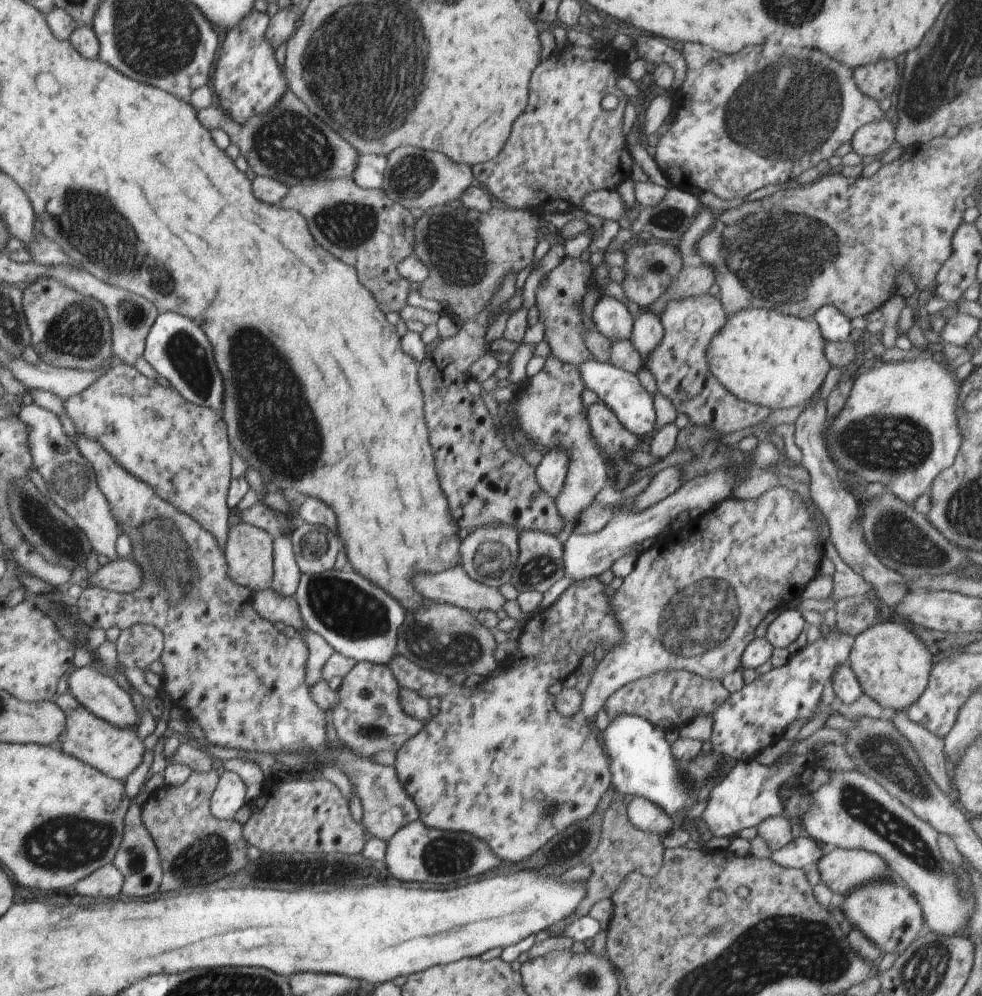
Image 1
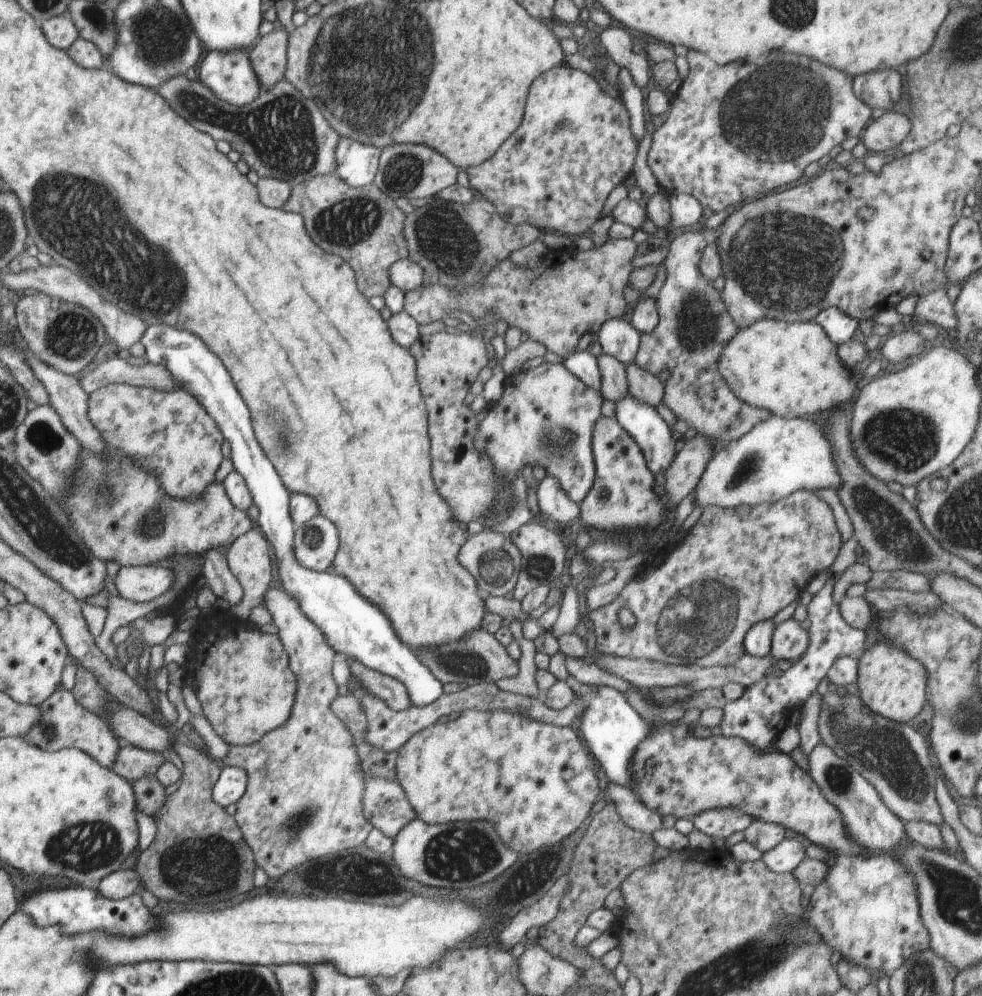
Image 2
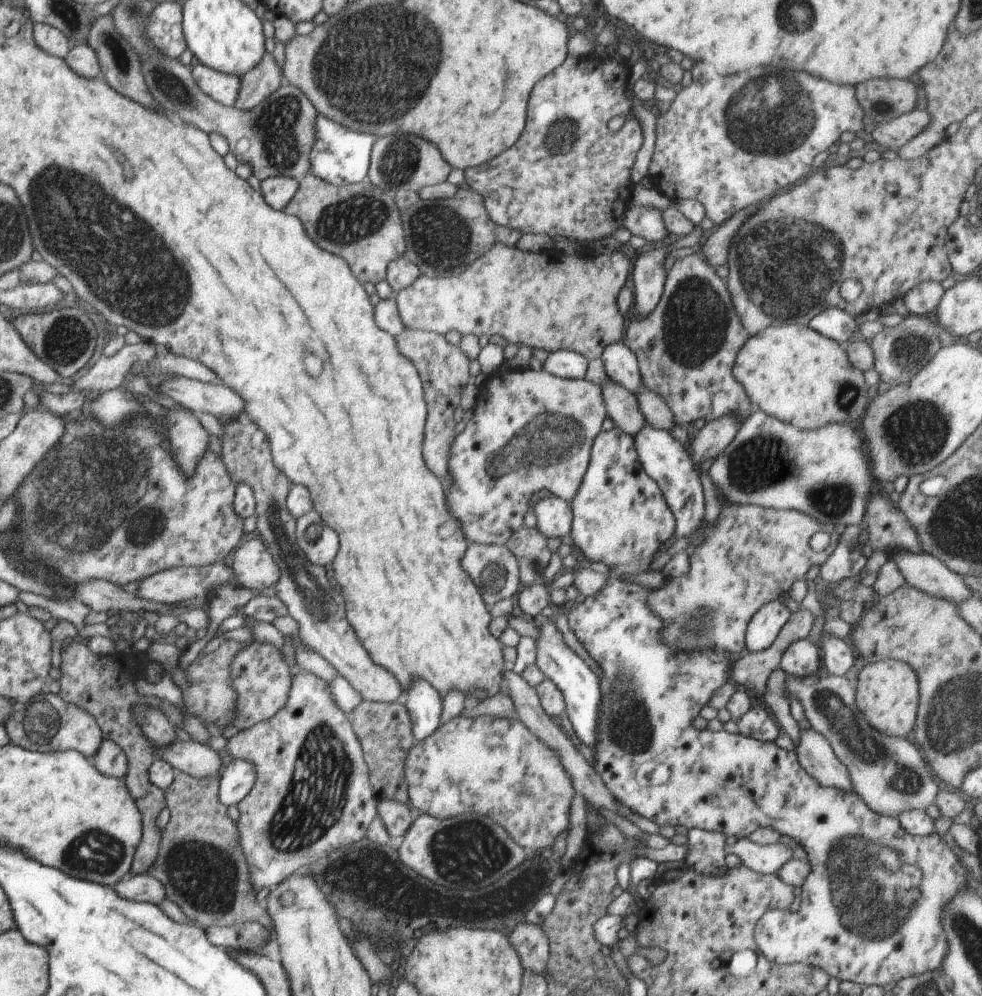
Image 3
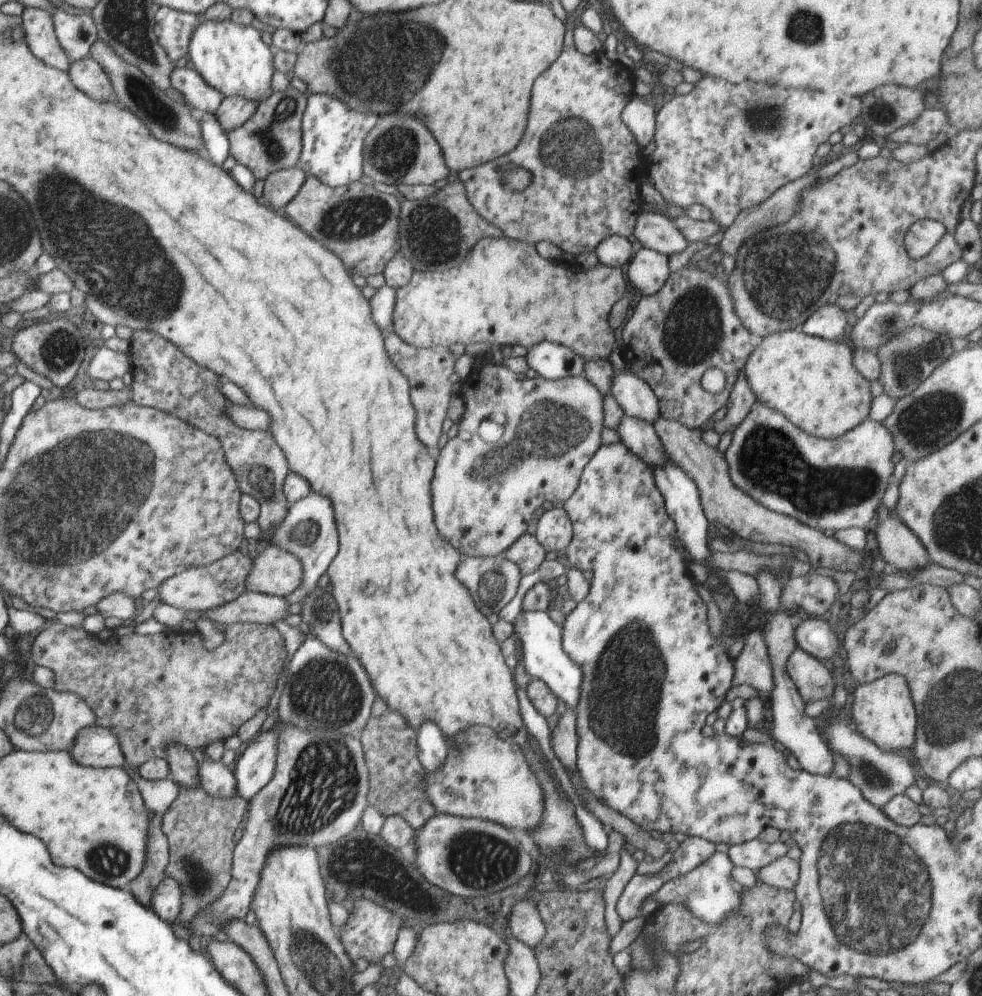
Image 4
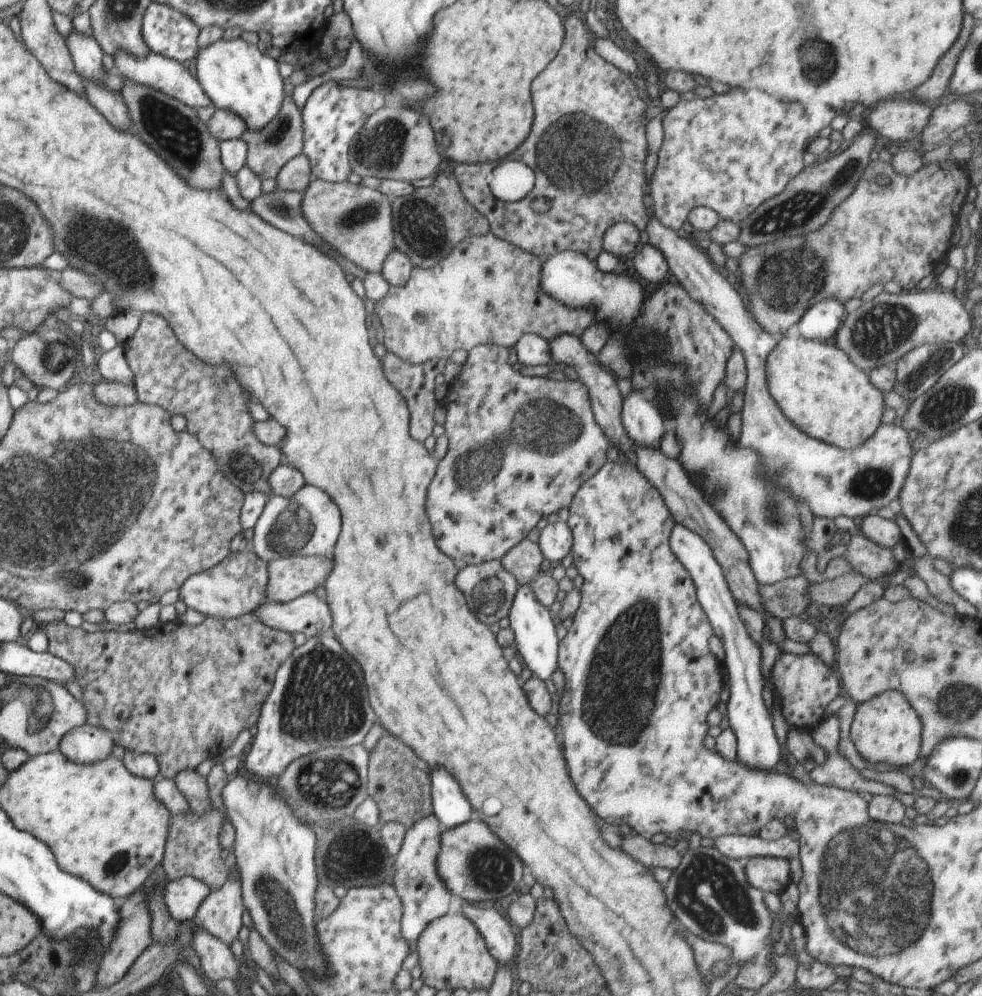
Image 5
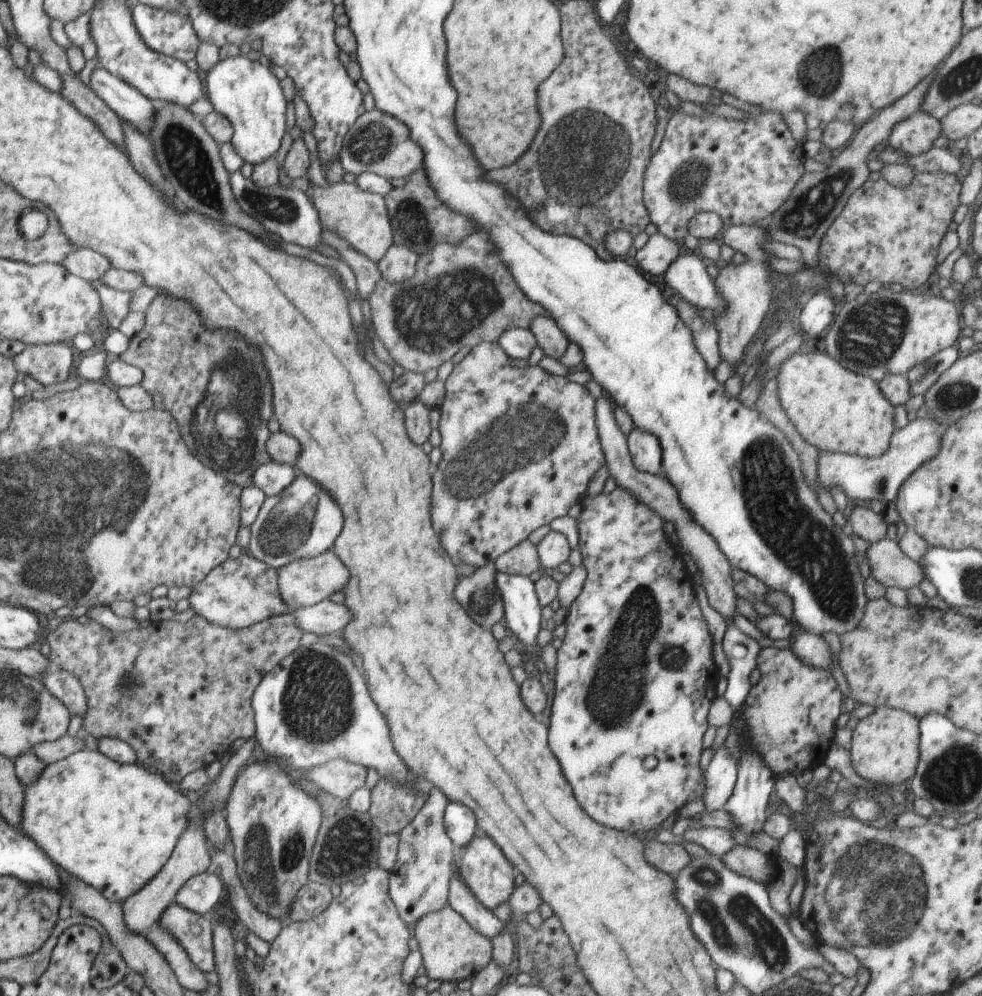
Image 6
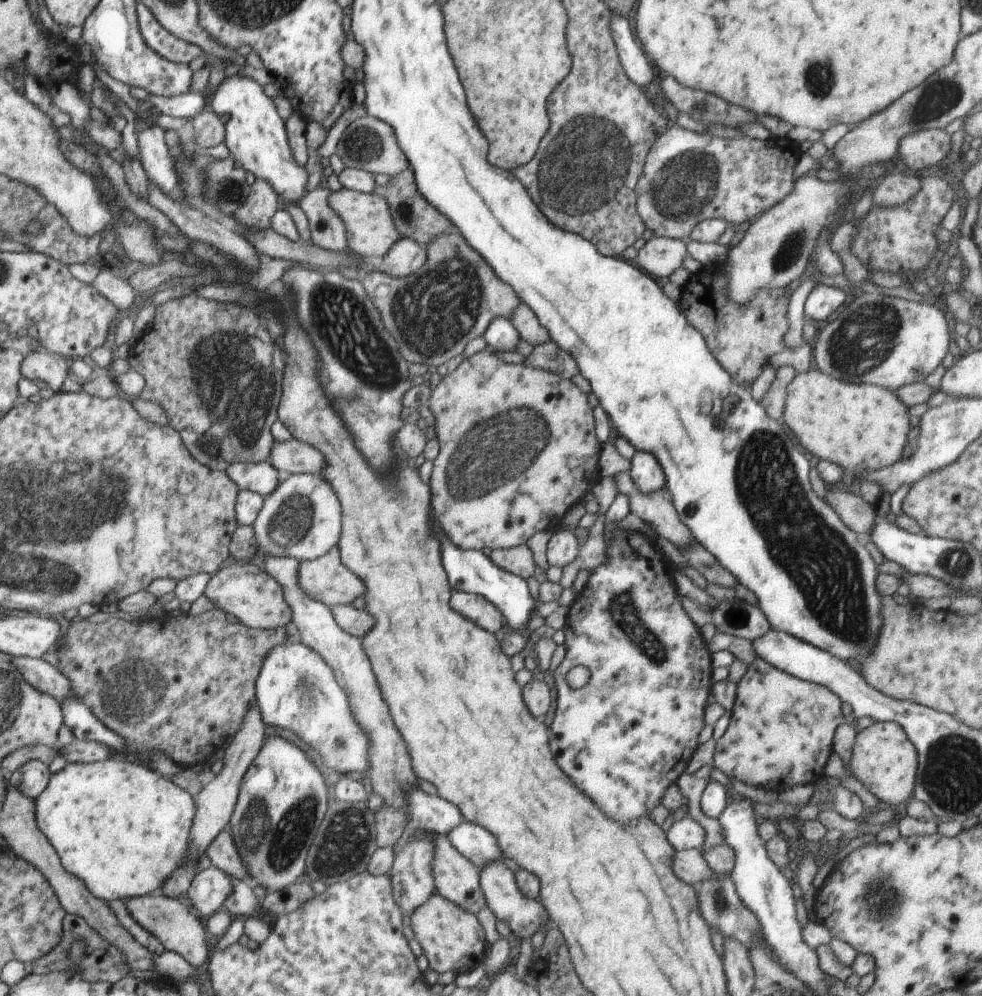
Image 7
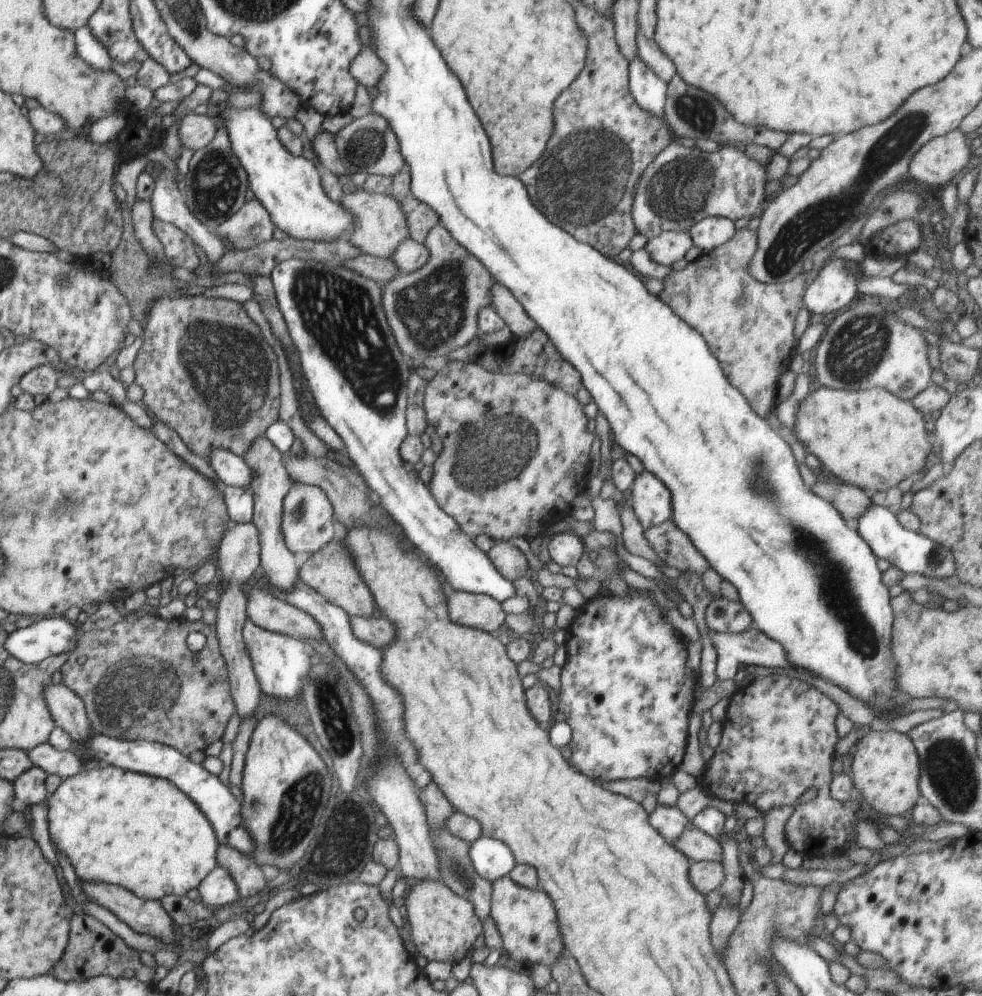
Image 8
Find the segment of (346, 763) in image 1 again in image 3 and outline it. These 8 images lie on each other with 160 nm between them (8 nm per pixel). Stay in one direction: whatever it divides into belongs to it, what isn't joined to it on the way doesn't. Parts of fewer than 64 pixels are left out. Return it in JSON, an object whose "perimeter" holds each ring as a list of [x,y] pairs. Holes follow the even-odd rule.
{"perimeter":[[[379,796],[377,814],[383,820],[393,842],[399,842],[408,832],[415,818],[415,812],[405,804]]]}

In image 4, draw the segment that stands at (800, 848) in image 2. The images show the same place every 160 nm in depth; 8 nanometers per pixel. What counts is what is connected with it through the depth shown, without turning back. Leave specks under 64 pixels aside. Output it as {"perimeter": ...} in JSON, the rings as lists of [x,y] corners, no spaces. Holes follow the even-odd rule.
{"perimeter":[[[756,838],[737,845],[730,845],[728,854],[737,869],[744,867],[756,872],[777,858],[786,856],[788,850],[782,841],[769,843]]]}

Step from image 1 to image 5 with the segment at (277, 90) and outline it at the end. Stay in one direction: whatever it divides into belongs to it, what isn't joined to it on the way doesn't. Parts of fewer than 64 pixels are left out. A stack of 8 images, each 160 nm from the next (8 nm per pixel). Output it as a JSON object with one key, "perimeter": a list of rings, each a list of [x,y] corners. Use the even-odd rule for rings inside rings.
{"perimeter":[[[118,48],[118,52],[114,54],[114,64],[120,70],[120,74],[124,74],[124,77],[128,78],[128,80],[138,82],[138,84],[144,84],[144,86],[152,86],[152,88],[164,92],[167,96],[178,100],[180,103],[196,111],[201,107],[214,107],[212,100],[204,93],[197,78],[192,76],[190,70],[184,68],[176,60],[152,52],[148,56],[136,58],[136,56],[132,56],[132,54],[126,52],[124,48]]]}

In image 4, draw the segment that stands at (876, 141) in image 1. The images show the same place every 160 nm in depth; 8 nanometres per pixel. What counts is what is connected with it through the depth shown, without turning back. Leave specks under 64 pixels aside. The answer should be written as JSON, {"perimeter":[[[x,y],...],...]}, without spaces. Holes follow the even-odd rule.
{"perimeter":[[[928,108],[924,109],[912,124],[907,124],[886,136],[886,140],[894,142],[895,146],[900,144],[926,146],[930,140],[934,140],[948,126],[948,114],[944,108]]]}

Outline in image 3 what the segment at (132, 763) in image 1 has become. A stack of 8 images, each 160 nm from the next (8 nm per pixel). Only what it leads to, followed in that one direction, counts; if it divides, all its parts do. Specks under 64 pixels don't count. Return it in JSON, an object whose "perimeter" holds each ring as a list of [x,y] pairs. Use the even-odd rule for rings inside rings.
{"perimeter":[[[48,690],[32,697],[26,704],[15,703],[12,714],[3,725],[11,742],[29,751],[75,750],[87,758],[92,758],[99,751],[100,743],[104,739],[102,729],[92,713]]]}

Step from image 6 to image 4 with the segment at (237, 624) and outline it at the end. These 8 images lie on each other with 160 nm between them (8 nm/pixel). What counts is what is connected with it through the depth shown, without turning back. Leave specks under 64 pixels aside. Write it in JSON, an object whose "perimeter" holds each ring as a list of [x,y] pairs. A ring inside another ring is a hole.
{"perimeter":[[[241,551],[233,552],[215,563],[205,567],[192,567],[180,574],[166,579],[159,586],[158,597],[166,605],[172,605],[185,611],[210,611],[238,599],[247,590],[247,578],[253,569],[255,555],[246,555]]]}

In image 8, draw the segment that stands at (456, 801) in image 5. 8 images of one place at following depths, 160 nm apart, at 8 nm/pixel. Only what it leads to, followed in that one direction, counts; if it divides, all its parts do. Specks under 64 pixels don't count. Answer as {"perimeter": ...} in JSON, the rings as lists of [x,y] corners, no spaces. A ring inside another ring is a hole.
{"perimeter":[[[481,836],[470,844],[469,859],[484,880],[493,883],[512,872],[514,856],[500,840]]]}

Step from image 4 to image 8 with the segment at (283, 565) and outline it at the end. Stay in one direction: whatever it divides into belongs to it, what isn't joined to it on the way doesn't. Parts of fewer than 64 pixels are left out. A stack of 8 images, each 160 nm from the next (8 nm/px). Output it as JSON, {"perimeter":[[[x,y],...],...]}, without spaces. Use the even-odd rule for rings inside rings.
{"perimeter":[[[330,541],[319,551],[310,554],[299,571],[299,578],[304,584],[321,594],[330,604],[345,610],[350,617],[370,618],[374,614],[376,602],[374,602],[370,590],[366,588],[360,572],[356,570],[351,552],[342,541]]]}

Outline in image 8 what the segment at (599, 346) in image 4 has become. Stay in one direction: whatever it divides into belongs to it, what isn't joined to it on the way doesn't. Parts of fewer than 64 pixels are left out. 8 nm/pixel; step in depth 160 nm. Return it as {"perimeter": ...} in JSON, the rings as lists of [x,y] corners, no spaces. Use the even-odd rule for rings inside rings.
{"perimeter":[[[438,222],[426,235],[425,245],[429,250],[428,262],[411,273],[398,274],[383,290],[382,304],[388,324],[402,354],[410,360],[422,362],[427,356],[449,356],[456,349],[466,346],[478,330],[478,311],[491,304],[490,287],[492,275],[461,244],[458,244],[446,227]]]}

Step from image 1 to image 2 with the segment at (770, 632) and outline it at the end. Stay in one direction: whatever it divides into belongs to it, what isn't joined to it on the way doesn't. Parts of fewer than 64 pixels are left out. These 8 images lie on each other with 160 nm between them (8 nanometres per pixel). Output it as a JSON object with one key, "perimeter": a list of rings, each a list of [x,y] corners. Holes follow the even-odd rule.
{"perimeter":[[[793,617],[776,625],[772,634],[771,656],[779,660],[800,660],[808,648],[809,633]]]}

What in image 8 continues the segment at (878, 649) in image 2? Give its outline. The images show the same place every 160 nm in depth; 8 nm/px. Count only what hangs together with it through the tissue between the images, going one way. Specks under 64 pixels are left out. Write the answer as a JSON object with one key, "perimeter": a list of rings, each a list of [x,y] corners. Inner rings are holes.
{"perimeter":[[[871,730],[859,740],[854,752],[851,777],[864,803],[886,816],[906,815],[922,797],[919,789],[919,754],[908,734],[898,731]]]}

